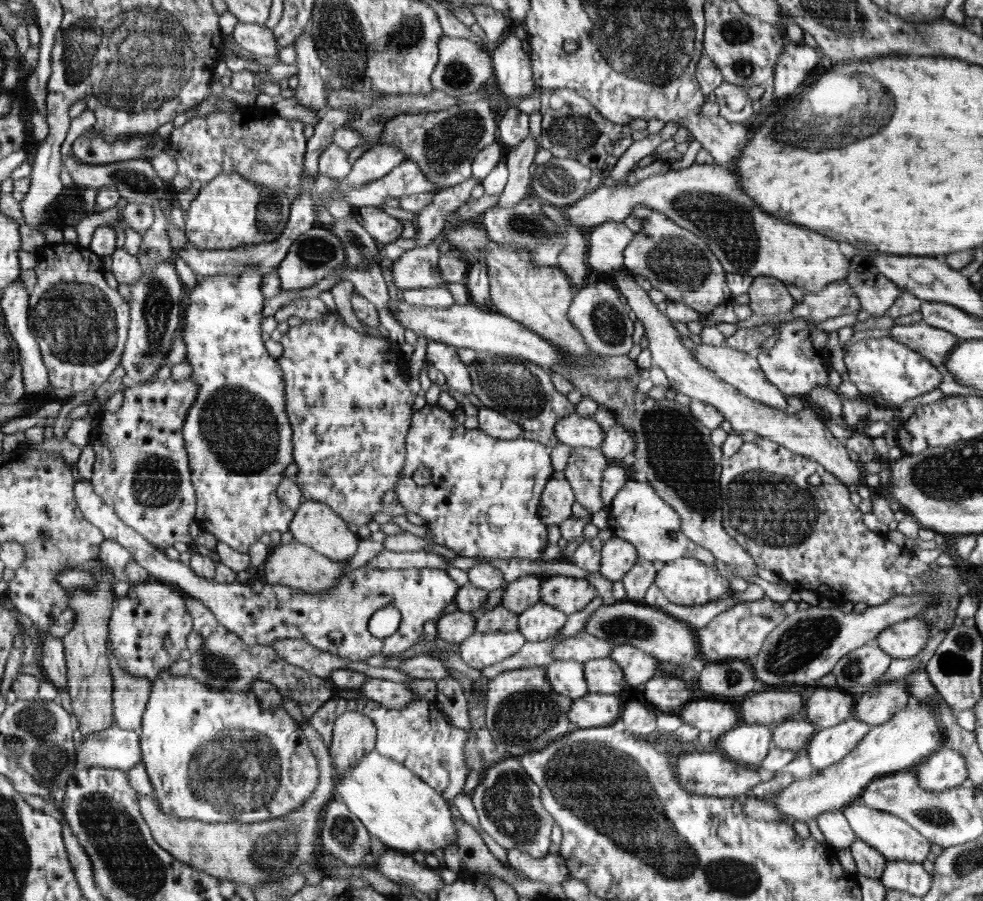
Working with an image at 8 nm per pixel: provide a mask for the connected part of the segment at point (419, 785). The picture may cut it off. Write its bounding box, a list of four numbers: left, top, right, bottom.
[336,749,458,854]

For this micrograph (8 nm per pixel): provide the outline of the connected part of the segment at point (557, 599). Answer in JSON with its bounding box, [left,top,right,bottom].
[543,576,594,614]

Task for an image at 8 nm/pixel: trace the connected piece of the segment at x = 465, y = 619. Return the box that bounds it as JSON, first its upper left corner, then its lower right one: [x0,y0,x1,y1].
[437,612,478,644]

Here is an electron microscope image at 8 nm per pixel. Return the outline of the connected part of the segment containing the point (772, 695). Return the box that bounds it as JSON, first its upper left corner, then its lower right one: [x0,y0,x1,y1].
[740,691,804,724]

